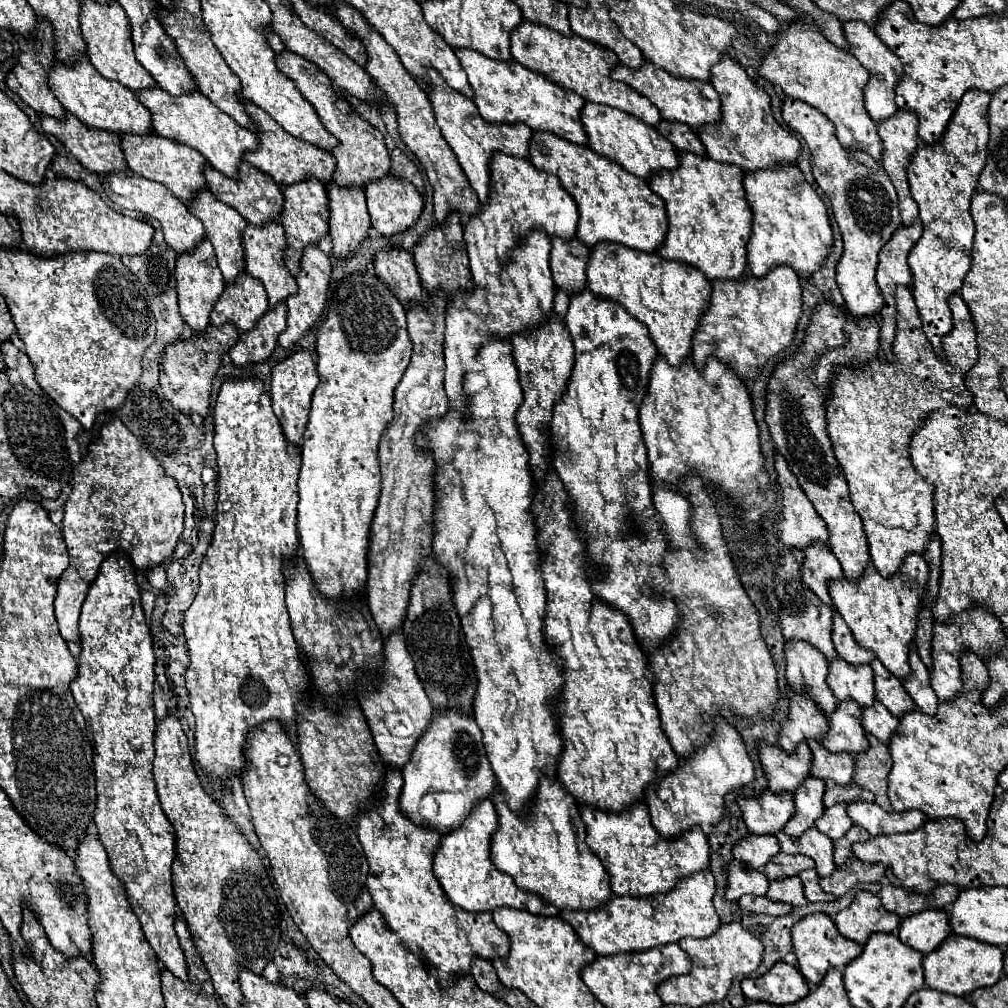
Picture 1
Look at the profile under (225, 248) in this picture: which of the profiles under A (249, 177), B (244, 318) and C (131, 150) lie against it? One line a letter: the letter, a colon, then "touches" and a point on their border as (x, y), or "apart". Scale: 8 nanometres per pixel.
A: touches (227, 204)
B: touches (235, 277)
C: touches (194, 194)

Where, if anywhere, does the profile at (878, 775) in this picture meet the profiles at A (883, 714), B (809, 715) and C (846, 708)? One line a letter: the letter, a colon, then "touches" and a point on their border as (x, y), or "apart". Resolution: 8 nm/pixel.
A: touches (877, 738)
B: apart
C: touches (867, 745)

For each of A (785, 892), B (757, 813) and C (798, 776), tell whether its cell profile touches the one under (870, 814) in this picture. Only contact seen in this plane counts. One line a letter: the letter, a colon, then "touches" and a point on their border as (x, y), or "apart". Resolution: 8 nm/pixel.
A: apart
B: apart
C: apart

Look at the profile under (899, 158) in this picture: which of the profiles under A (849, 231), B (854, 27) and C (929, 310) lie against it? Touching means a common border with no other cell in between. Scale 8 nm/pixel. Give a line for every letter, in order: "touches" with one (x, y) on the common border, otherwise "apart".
A: touches (894, 189)
B: touches (888, 117)
C: touches (908, 181)

